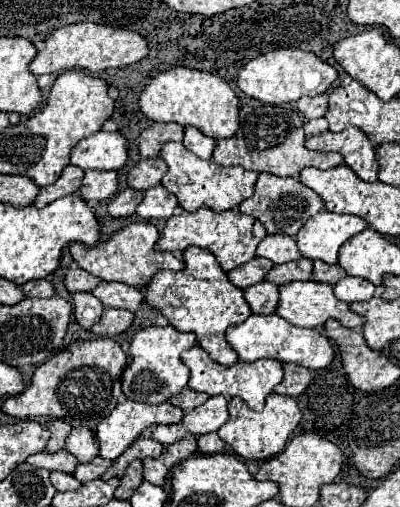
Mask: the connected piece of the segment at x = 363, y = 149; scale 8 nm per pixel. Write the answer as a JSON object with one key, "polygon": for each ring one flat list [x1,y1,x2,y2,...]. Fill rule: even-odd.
{"polygon":[[349,127,341,133,325,133,307,139,307,149,313,151,337,151,345,157,345,163,363,179,363,181,377,181,377,157,375,145,371,139,361,133,357,127]]}

